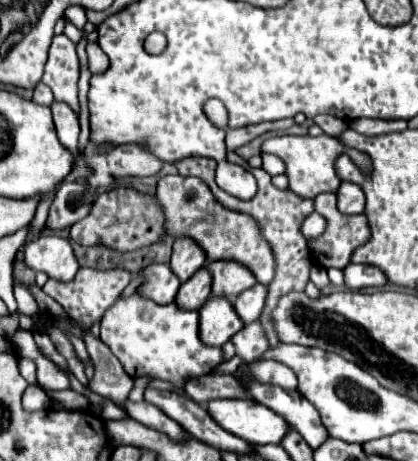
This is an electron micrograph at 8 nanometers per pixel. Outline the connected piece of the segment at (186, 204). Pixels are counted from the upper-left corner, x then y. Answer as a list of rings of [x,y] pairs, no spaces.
[[[180,174],[164,176],[158,182],[156,198],[166,216],[166,230],[170,236],[174,236],[174,238],[188,236],[188,238],[200,242],[208,260],[242,262],[244,266],[248,266],[254,272],[258,282],[262,282],[262,284],[272,282],[276,262],[274,262],[274,254],[272,254],[268,240],[260,232],[258,222],[244,212],[224,208],[200,178],[182,178]]]

